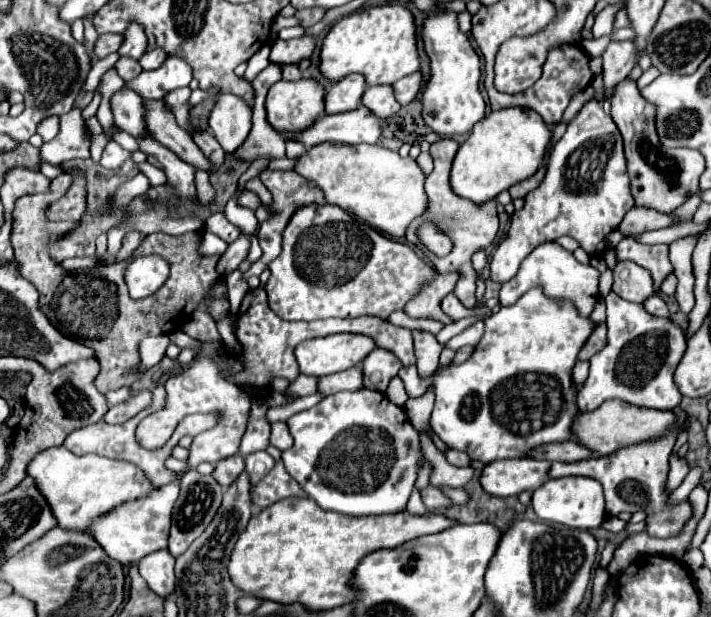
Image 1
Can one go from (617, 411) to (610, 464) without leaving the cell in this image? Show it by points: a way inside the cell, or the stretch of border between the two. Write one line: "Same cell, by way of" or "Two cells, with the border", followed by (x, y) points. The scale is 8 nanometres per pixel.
Two cells, with the border (596, 455), (609, 455), (610, 453), (618, 452), (618, 449), (623, 449), (642, 441), (656, 440), (658, 437), (665, 436), (669, 428), (673, 427)

